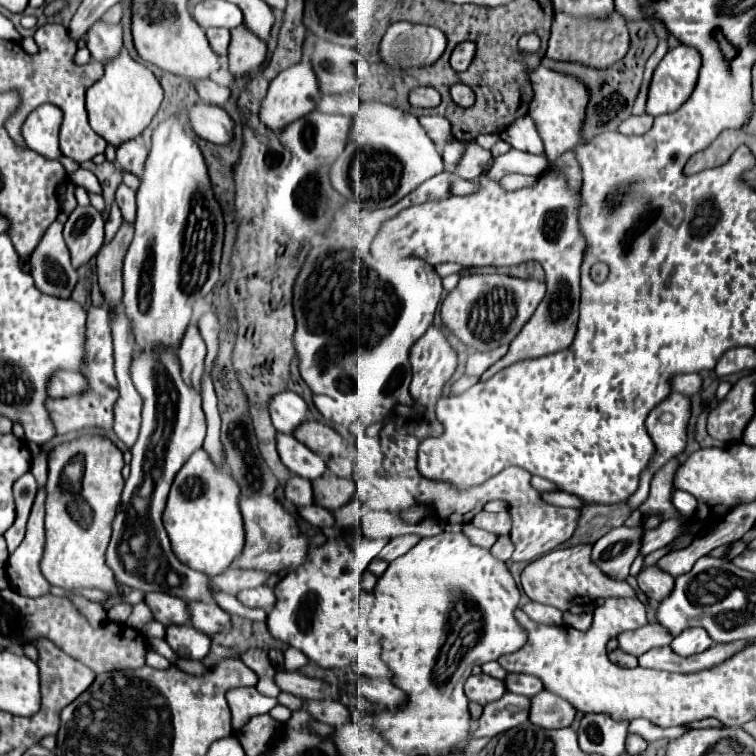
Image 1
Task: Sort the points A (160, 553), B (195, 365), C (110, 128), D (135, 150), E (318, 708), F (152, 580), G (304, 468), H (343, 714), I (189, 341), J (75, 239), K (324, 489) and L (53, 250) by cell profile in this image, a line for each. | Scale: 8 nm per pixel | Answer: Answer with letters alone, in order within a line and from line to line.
A F
B I
C
D
E H
G
J
K
L

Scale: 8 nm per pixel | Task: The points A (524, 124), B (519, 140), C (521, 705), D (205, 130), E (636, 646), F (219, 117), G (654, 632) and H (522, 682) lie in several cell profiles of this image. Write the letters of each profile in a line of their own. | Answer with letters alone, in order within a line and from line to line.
A B
C
D F
E G
H

